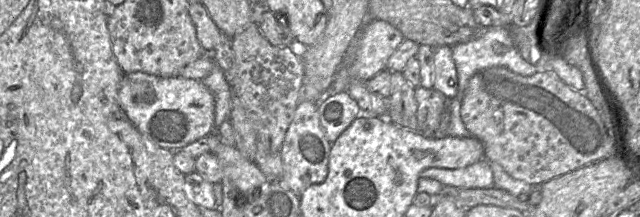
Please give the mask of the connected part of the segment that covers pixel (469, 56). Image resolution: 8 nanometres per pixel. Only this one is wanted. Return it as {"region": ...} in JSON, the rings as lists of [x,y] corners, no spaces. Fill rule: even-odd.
{"region":[[[487,27],[487,29],[481,30],[476,38],[455,44],[451,49],[458,76],[458,93],[448,101],[450,111],[448,136],[462,137],[462,133],[464,133],[460,115],[461,102],[470,79],[477,72],[491,67],[506,67],[519,75],[531,76],[539,71],[538,66],[530,64],[522,58],[515,46],[509,27]]]}

